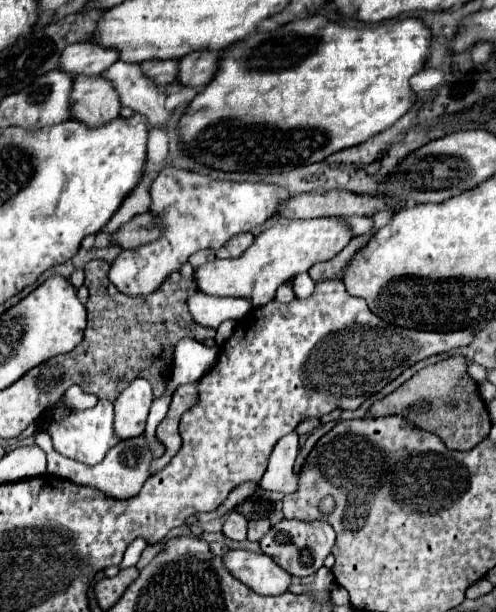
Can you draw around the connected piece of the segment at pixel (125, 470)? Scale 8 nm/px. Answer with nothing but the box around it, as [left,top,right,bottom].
[35,432,153,500]

